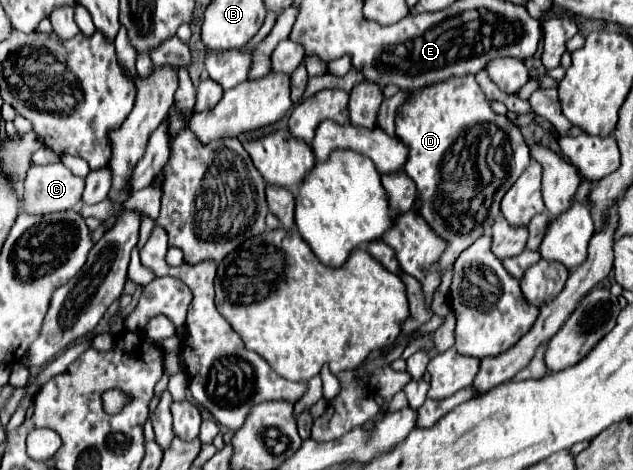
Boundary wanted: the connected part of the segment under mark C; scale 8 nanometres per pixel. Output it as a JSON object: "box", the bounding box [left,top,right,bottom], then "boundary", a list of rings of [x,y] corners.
{"box":[24,164,84,214],"boundary":[[[64,164],[32,166],[26,178],[24,208],[32,214],[72,210],[82,196],[84,178],[72,174]]]}

